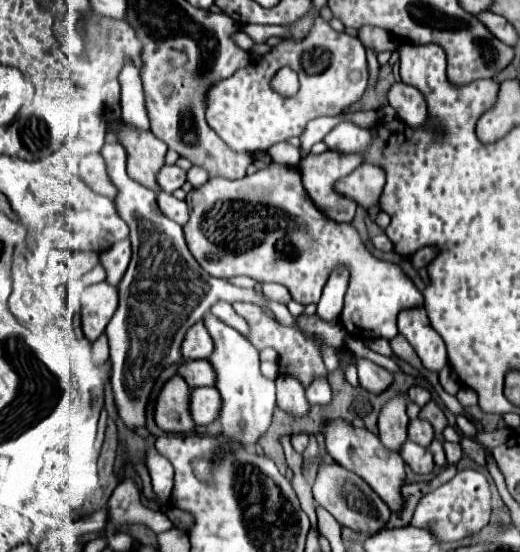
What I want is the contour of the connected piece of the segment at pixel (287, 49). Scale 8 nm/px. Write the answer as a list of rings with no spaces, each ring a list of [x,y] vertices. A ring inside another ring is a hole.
[[[316,16],[310,32],[294,42],[290,38],[282,38],[282,42],[270,50],[270,54],[264,54],[258,62],[250,62],[246,68],[240,68],[240,72],[234,72],[228,80],[222,80],[208,92],[208,112],[206,120],[210,128],[234,150],[234,152],[264,152],[270,146],[284,142],[286,138],[300,136],[306,124],[318,116],[338,116],[342,114],[350,104],[354,104],[366,90],[366,78],[368,78],[368,66],[366,66],[366,50],[360,44],[358,38],[348,34],[338,34],[330,28],[328,22],[324,22],[320,16]],[[290,66],[300,76],[300,92],[292,98],[284,98],[276,94],[270,88],[270,78],[282,68]]]

